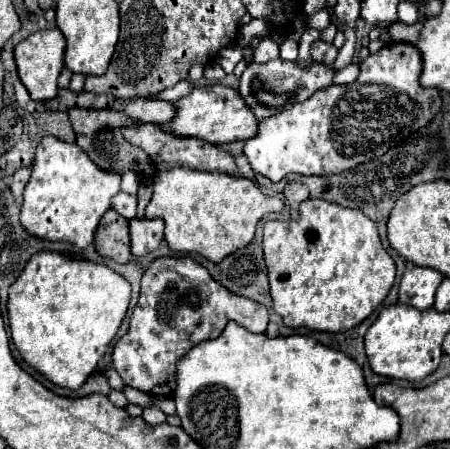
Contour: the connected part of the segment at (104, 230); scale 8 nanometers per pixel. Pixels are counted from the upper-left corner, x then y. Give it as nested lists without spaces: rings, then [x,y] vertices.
[[[108,209],[98,225],[94,243],[104,257],[110,257],[118,263],[128,263],[132,257],[128,219],[116,213],[114,209]]]

